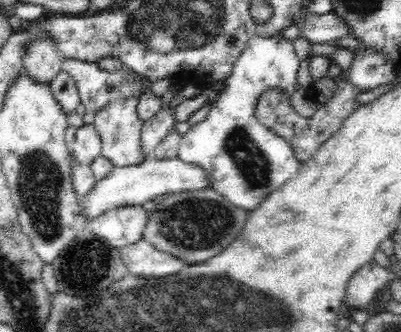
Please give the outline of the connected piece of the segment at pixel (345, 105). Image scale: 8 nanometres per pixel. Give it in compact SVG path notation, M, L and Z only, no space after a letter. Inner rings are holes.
M341 70L340 80L336 81L336 88L332 96L326 102L318 102L316 113L312 118L300 117L291 105L290 94L282 88L267 88L256 99L254 116L262 126L273 130L276 135L286 139L292 146L296 158L300 162L306 162L337 130L340 130L344 120L353 111L364 105L358 101L358 96L366 90L357 89L349 81L349 72Z

